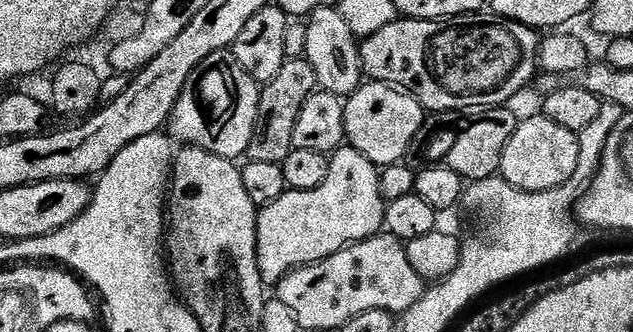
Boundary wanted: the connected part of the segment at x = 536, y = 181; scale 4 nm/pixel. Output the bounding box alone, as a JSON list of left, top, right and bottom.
[500,115,580,193]

